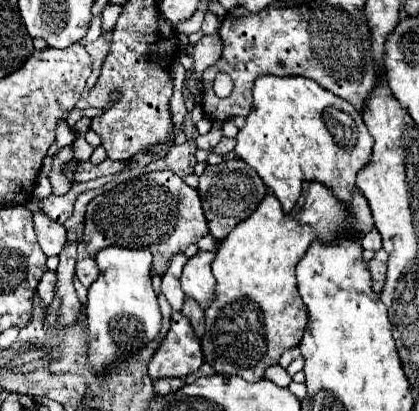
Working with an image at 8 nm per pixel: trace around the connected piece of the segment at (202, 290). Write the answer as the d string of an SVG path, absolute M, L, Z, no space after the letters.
M196 253L188 259L182 273L182 291L198 301L202 309L208 309L208 305L216 299L216 281L210 271L212 259L214 253Z

